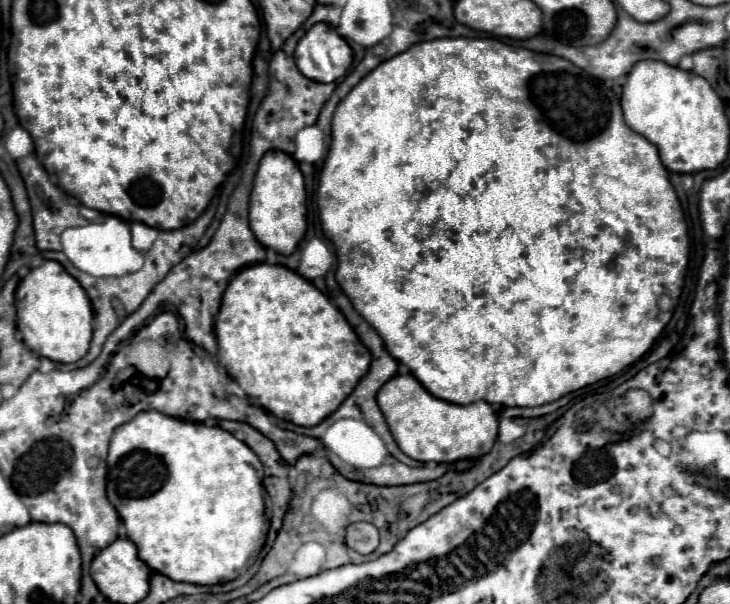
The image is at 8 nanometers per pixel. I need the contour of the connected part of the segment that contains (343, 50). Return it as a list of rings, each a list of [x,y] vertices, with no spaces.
[[[315,23],[297,43],[295,61],[301,75],[317,83],[333,83],[351,67],[353,53],[347,41],[327,23]]]

